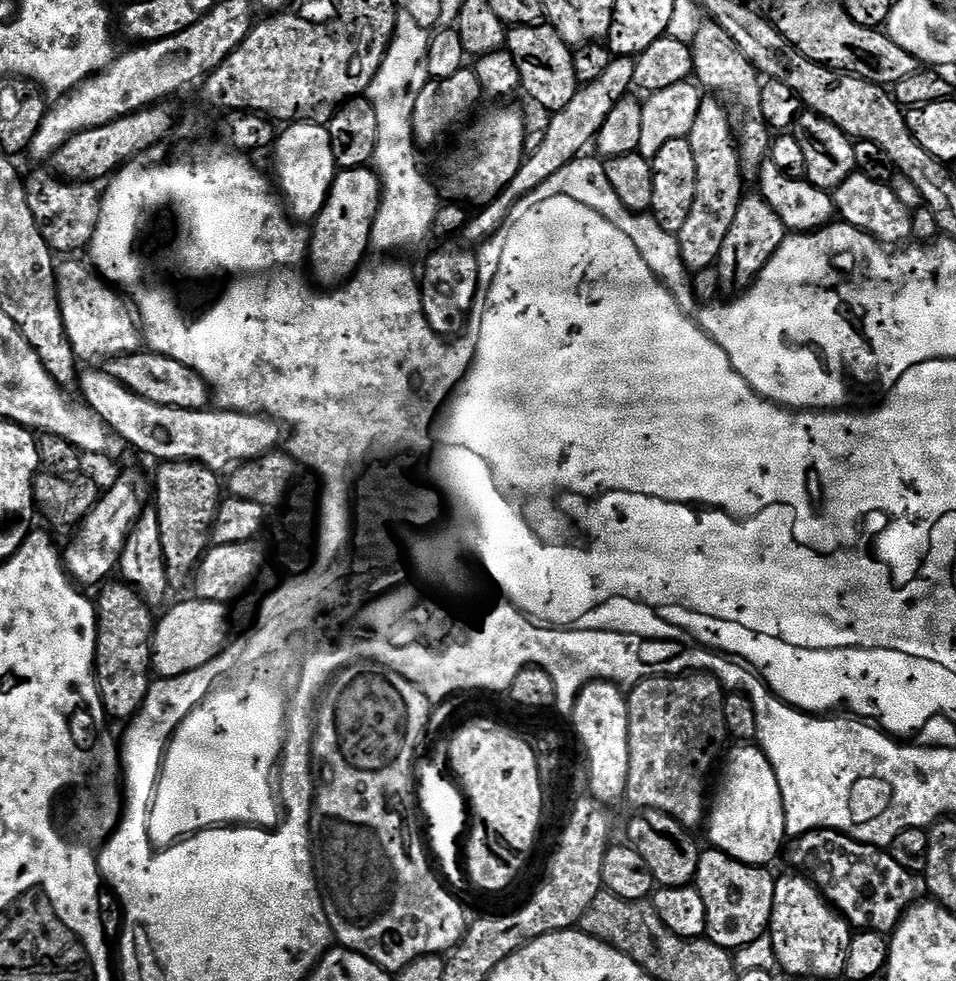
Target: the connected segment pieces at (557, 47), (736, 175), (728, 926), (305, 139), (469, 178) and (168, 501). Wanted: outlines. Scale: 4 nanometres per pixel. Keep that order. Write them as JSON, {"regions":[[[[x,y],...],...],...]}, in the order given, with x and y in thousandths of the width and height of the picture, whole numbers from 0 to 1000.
{"regions":[[[[572,22],[532,28],[529,33],[529,52],[542,67],[547,97],[552,97],[563,109],[570,110],[570,115],[588,112],[609,89],[601,77],[599,46],[593,45]]],[[[741,96],[735,99],[730,108],[730,120],[726,120],[726,128],[722,128],[719,140],[722,153],[726,153],[726,169],[730,169],[730,191],[726,193],[726,210],[722,210],[722,219],[713,229],[709,242],[712,259],[719,274],[730,278],[736,272],[748,270],[755,259],[755,247],[759,247],[759,239],[768,226],[768,218],[772,218],[774,205],[780,199],[778,182],[780,176],[774,168],[774,148],[766,121],[762,119],[760,109],[748,97]]],[[[746,863],[733,867],[726,904],[737,919],[740,957],[756,966],[769,968],[785,964],[789,956],[802,951],[803,941],[808,939],[812,902],[809,890],[803,888],[802,884],[778,881]]],[[[305,124],[298,130],[301,131],[298,135],[296,131],[290,138],[287,148],[287,156],[289,155],[287,183],[299,205],[302,217],[311,225],[326,226],[339,213],[339,207],[345,198],[345,190],[354,174],[349,165],[349,153],[345,153],[345,137],[338,126]]],[[[515,109],[519,110],[513,111],[507,118],[499,117],[484,131],[485,144],[470,157],[469,168],[464,171],[465,201],[469,199],[473,204],[486,204],[497,210],[508,209],[521,202],[529,190],[533,190],[538,177],[542,177],[548,167],[547,147],[553,131],[548,128],[547,116],[540,110]]],[[[177,469],[168,472],[163,481],[161,517],[165,524],[165,536],[169,540],[169,569],[174,579],[208,579],[213,572],[211,561],[219,561],[222,533],[232,509],[232,489],[227,482],[202,469]]]]}

